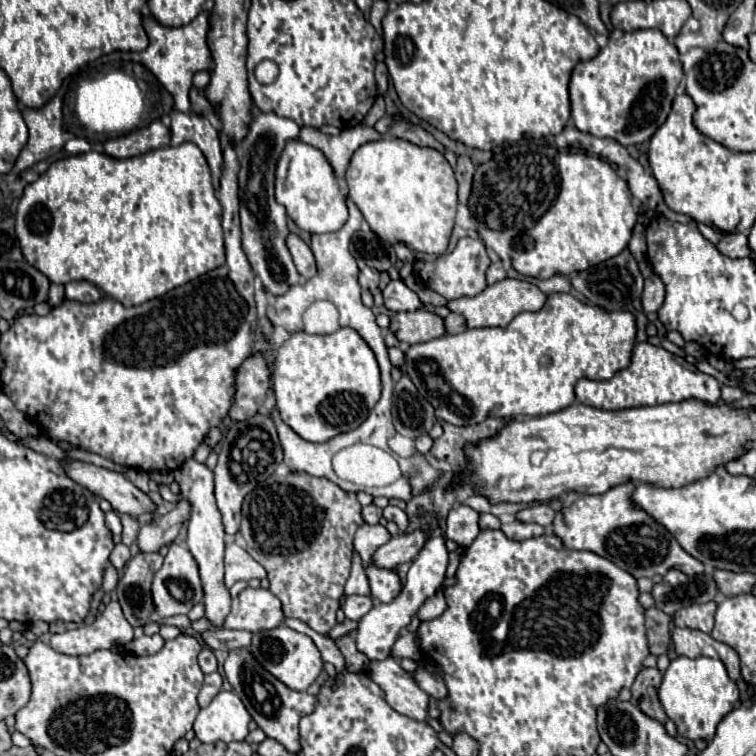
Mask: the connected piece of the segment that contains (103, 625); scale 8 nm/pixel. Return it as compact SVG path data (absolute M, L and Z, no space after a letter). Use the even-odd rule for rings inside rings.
M112 600L92 624L62 634L52 634L50 646L62 654L82 656L92 654L94 650L100 648L126 646L130 640L132 640L132 626L124 618L120 604Z

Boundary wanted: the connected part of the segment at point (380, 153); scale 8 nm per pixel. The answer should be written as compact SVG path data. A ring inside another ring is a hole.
M380 138L368 142L354 152L350 166L346 170L346 182L348 182L348 198L360 208L364 220L380 238L384 238L384 242L388 244L400 242L410 250L426 254L446 252L456 218L458 184L454 178L454 170L438 150L420 148L402 138Z

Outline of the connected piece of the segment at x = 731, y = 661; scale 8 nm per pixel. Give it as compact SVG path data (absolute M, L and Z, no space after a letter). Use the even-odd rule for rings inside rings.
M674 628L672 630L672 646L678 656L720 658L724 662L724 666L728 668L730 678L732 680L740 678L738 654L730 646L714 640L710 634L704 634L700 630L692 630L692 628Z

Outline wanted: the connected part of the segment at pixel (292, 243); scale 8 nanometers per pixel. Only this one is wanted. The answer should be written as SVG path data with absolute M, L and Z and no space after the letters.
M296 234L288 236L288 248L290 248L290 254L294 258L294 264L300 272L300 276L310 280L316 274L316 260L314 260L312 250Z

